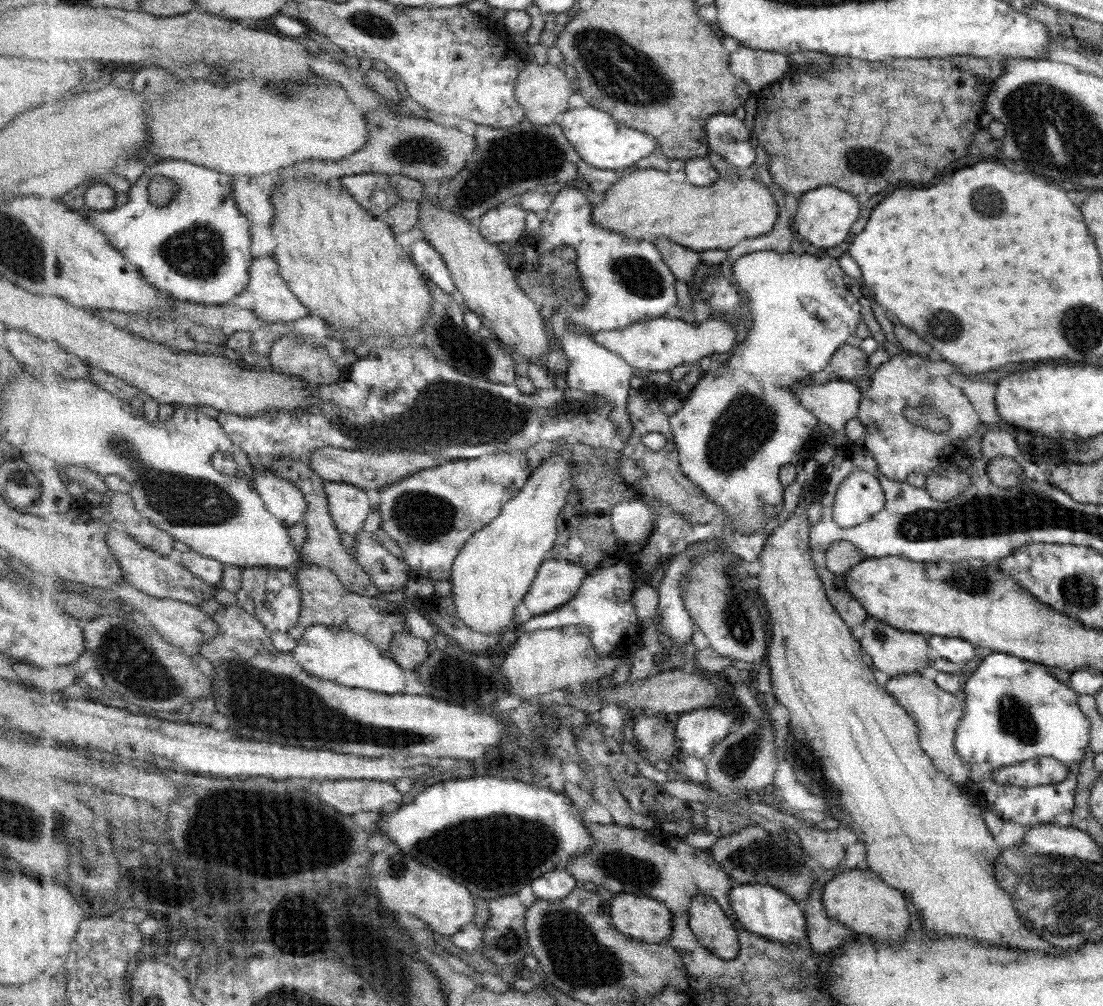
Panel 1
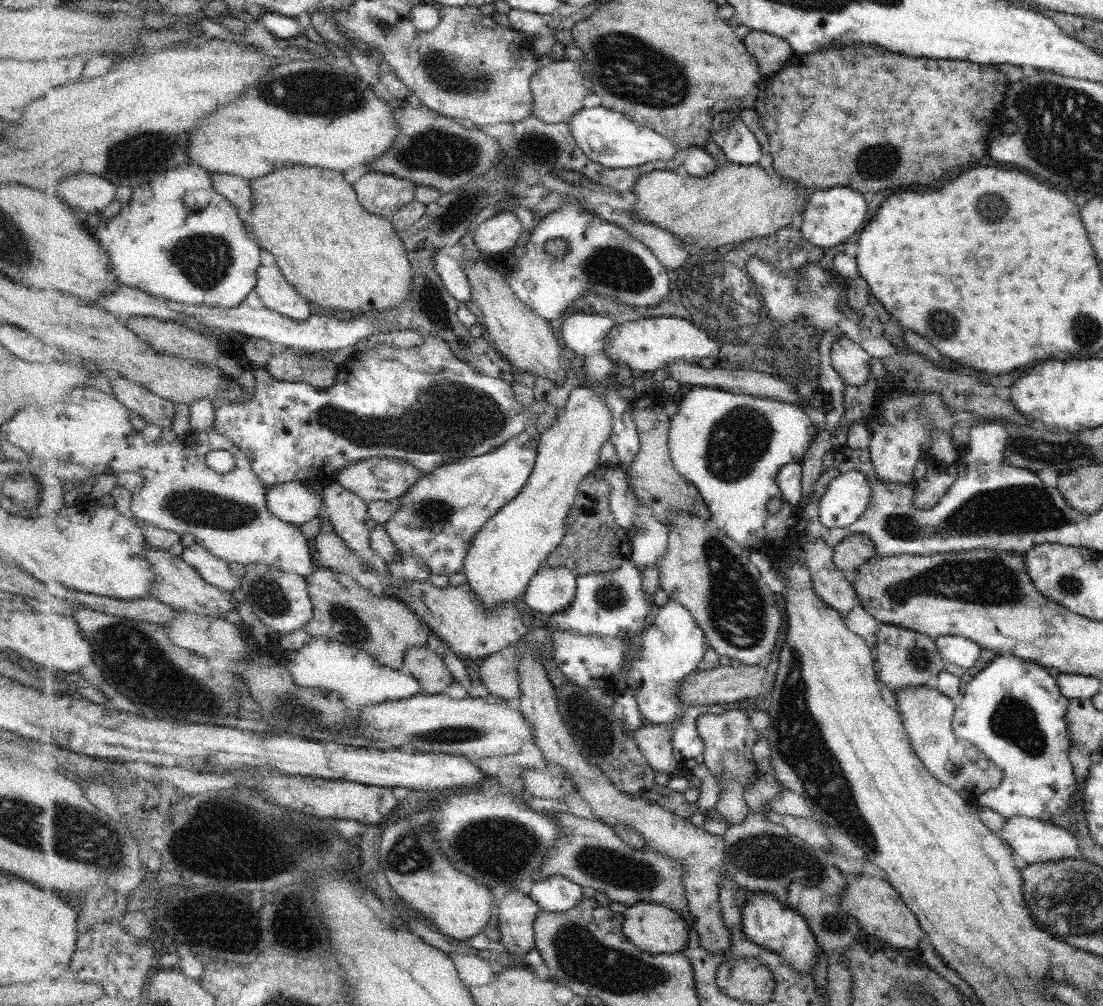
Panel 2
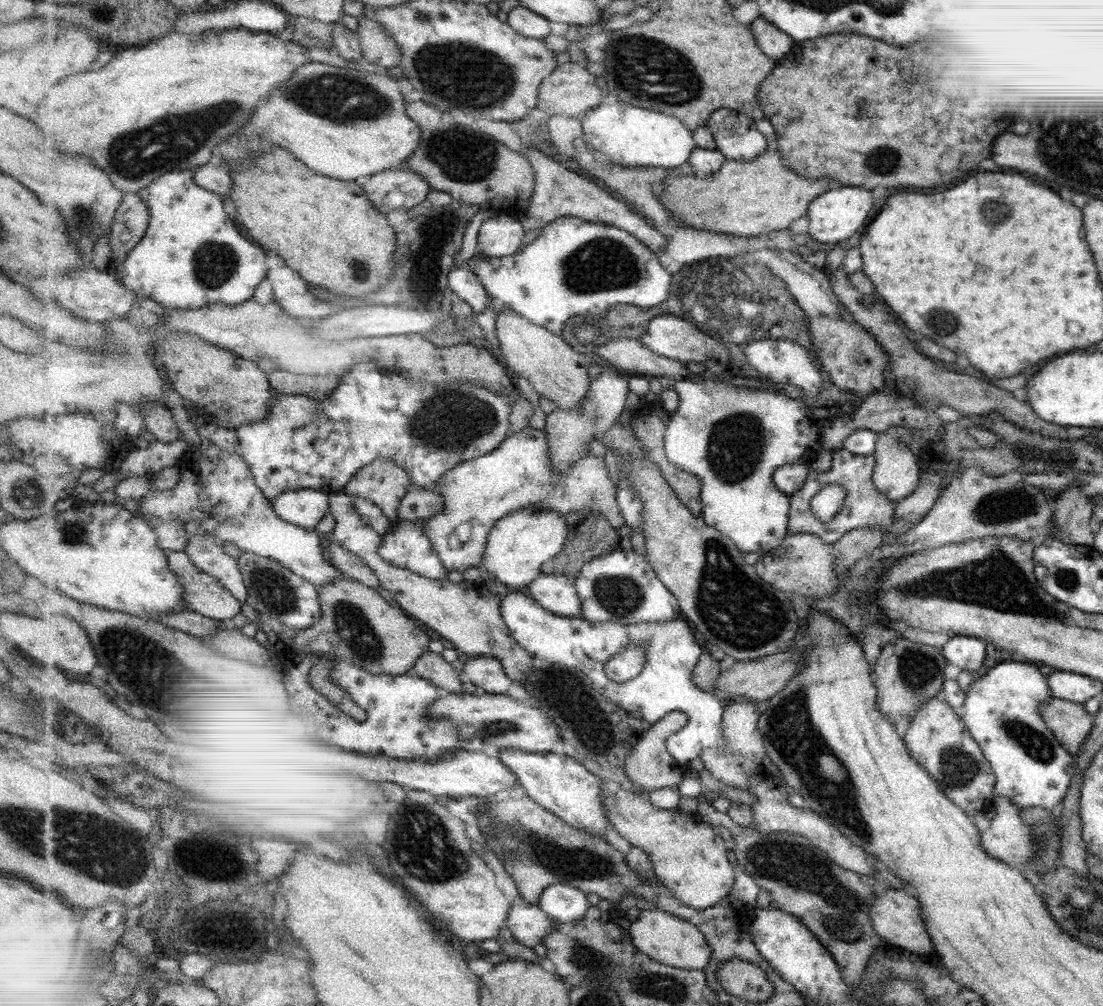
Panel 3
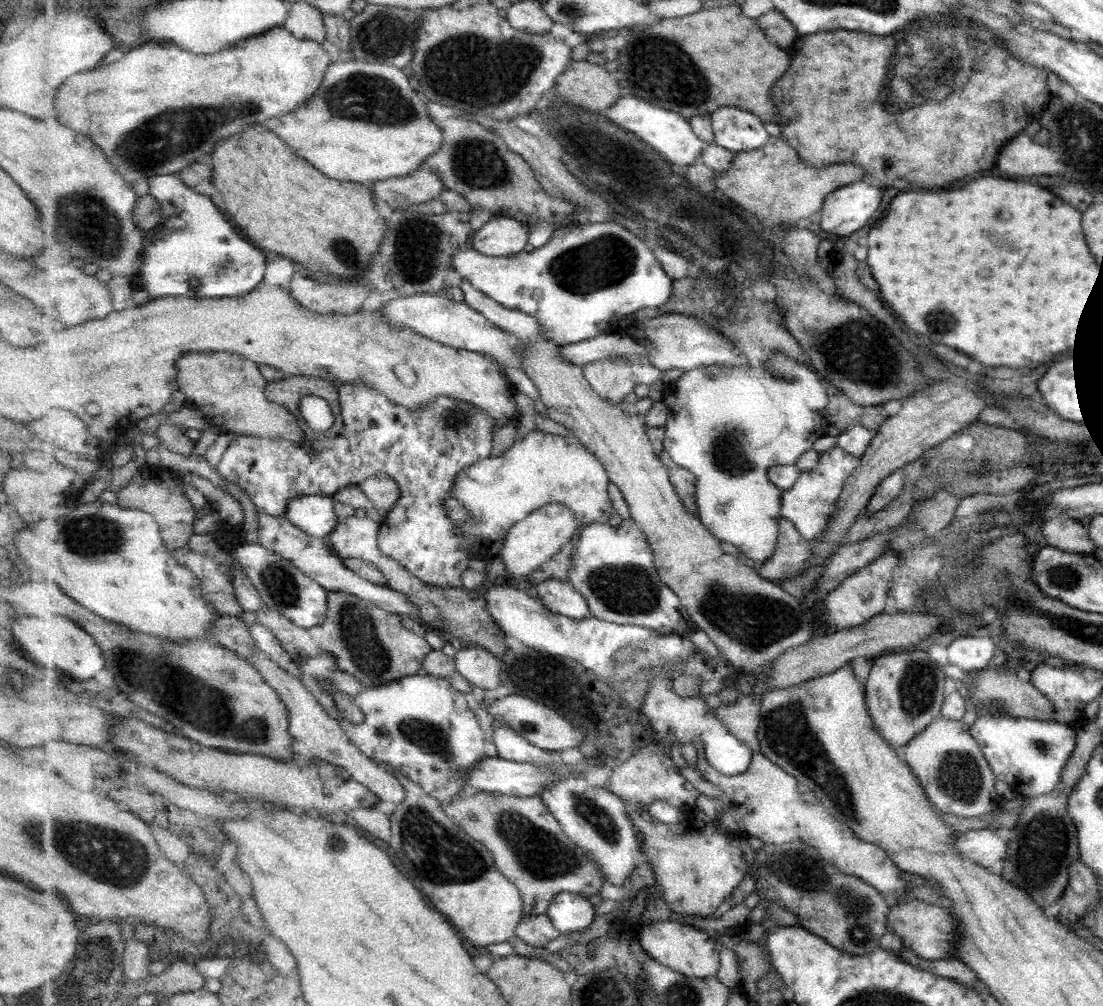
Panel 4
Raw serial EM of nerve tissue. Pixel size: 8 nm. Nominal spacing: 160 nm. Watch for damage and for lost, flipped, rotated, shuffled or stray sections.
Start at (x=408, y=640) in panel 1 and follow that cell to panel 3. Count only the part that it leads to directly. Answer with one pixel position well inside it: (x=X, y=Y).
(x=432, y=666)

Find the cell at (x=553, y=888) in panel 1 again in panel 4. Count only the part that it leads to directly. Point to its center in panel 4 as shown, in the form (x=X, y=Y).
(x=570, y=912)

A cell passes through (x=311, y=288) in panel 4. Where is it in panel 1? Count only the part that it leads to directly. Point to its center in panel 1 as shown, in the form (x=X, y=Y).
(x=273, y=300)

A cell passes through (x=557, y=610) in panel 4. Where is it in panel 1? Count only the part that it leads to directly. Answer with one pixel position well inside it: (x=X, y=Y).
(x=559, y=581)

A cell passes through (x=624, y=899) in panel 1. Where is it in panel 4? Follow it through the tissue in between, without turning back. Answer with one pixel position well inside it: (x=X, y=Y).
(x=685, y=949)

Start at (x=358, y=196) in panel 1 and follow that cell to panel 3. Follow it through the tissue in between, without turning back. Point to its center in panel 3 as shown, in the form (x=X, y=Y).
(x=391, y=190)

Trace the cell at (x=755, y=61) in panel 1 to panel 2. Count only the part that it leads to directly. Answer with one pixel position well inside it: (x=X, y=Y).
(x=774, y=54)

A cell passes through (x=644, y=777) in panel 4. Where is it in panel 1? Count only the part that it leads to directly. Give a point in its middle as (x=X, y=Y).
(x=659, y=739)

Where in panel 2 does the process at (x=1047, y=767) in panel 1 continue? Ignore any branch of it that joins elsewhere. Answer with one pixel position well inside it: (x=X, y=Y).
(x=928, y=715)

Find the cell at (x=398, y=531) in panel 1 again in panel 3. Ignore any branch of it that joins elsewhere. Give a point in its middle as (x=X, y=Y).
(x=519, y=473)

